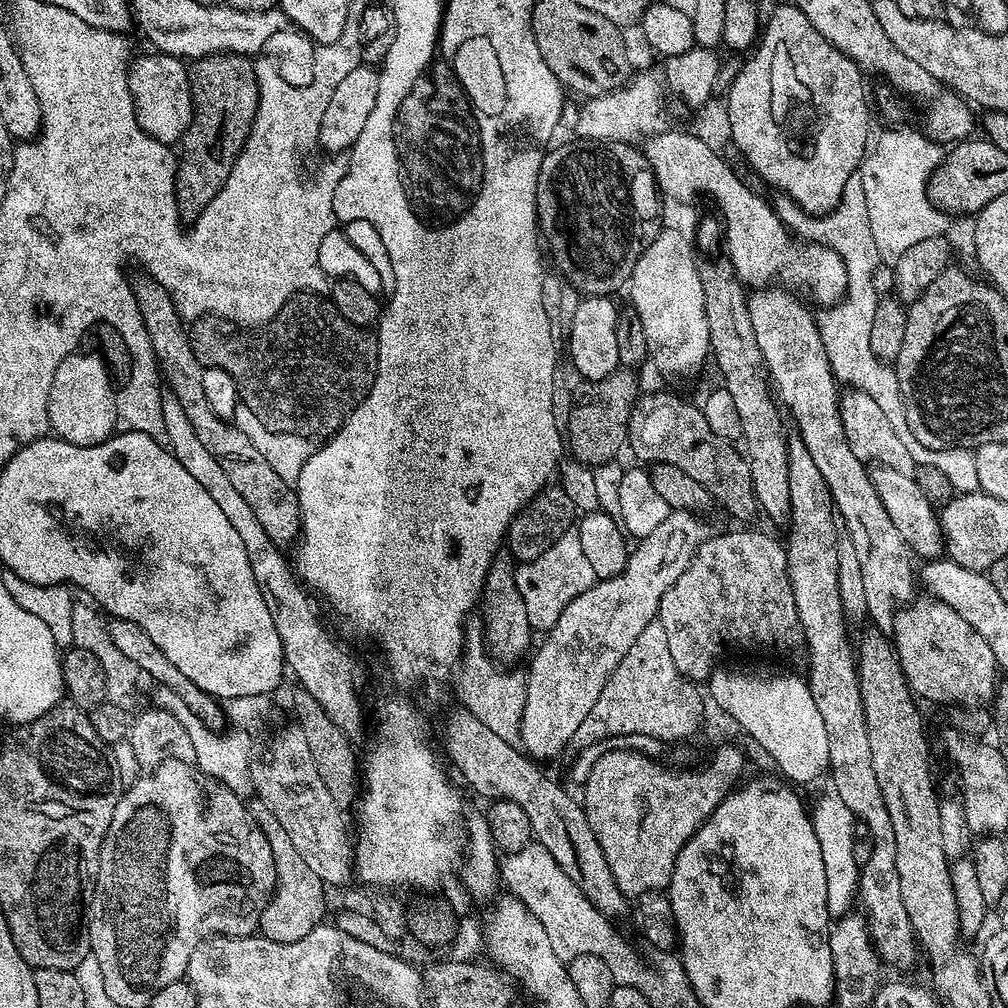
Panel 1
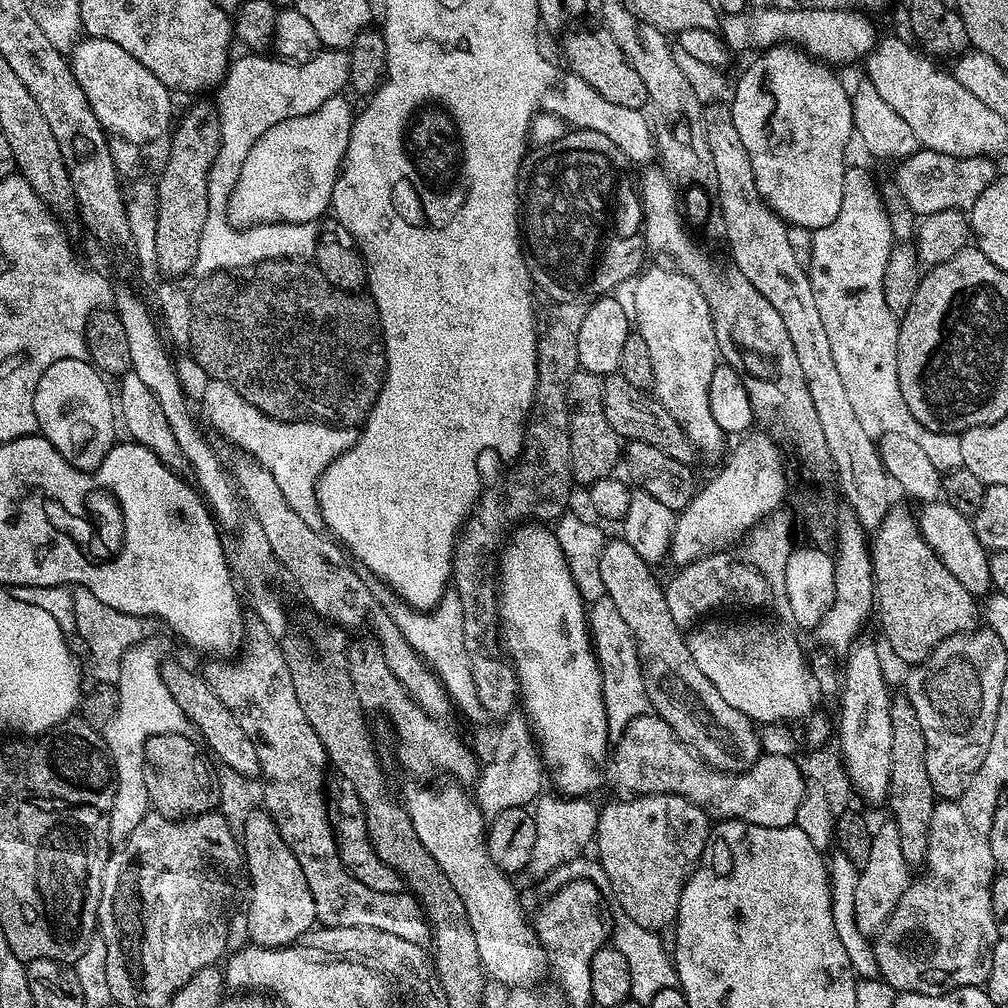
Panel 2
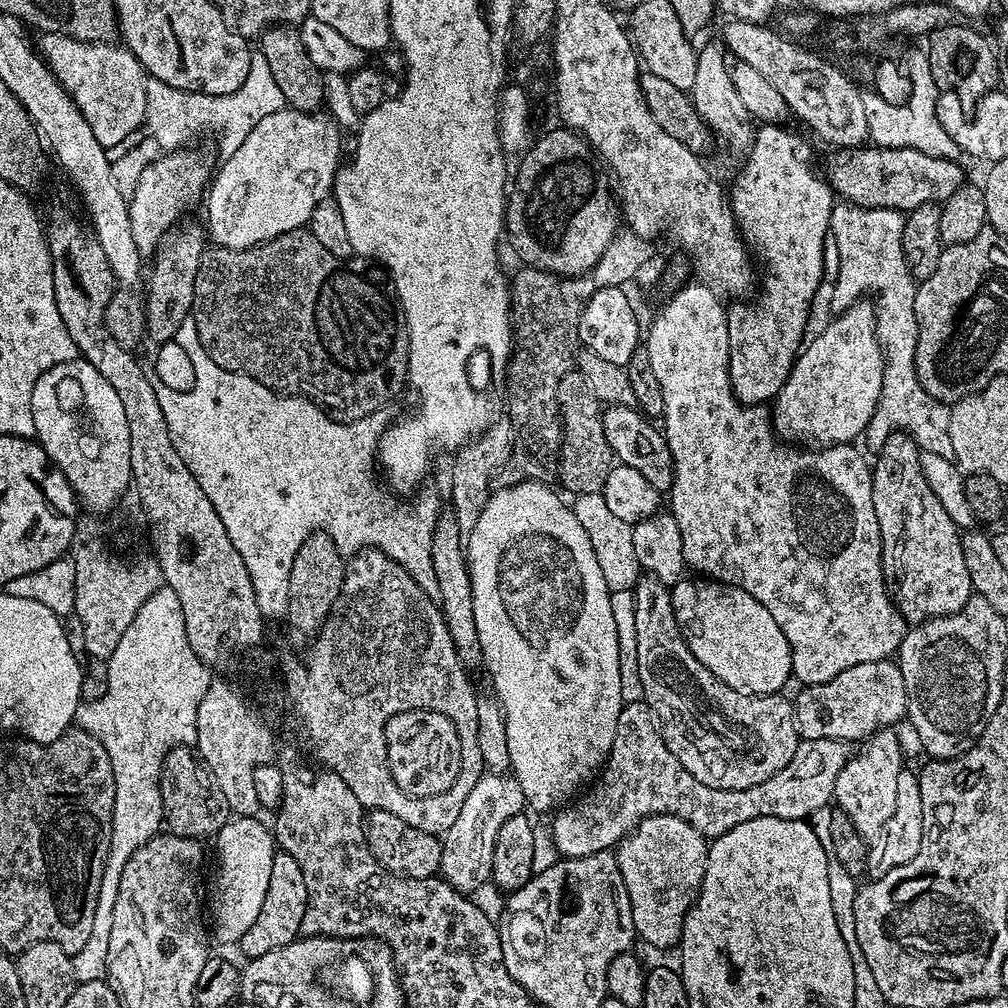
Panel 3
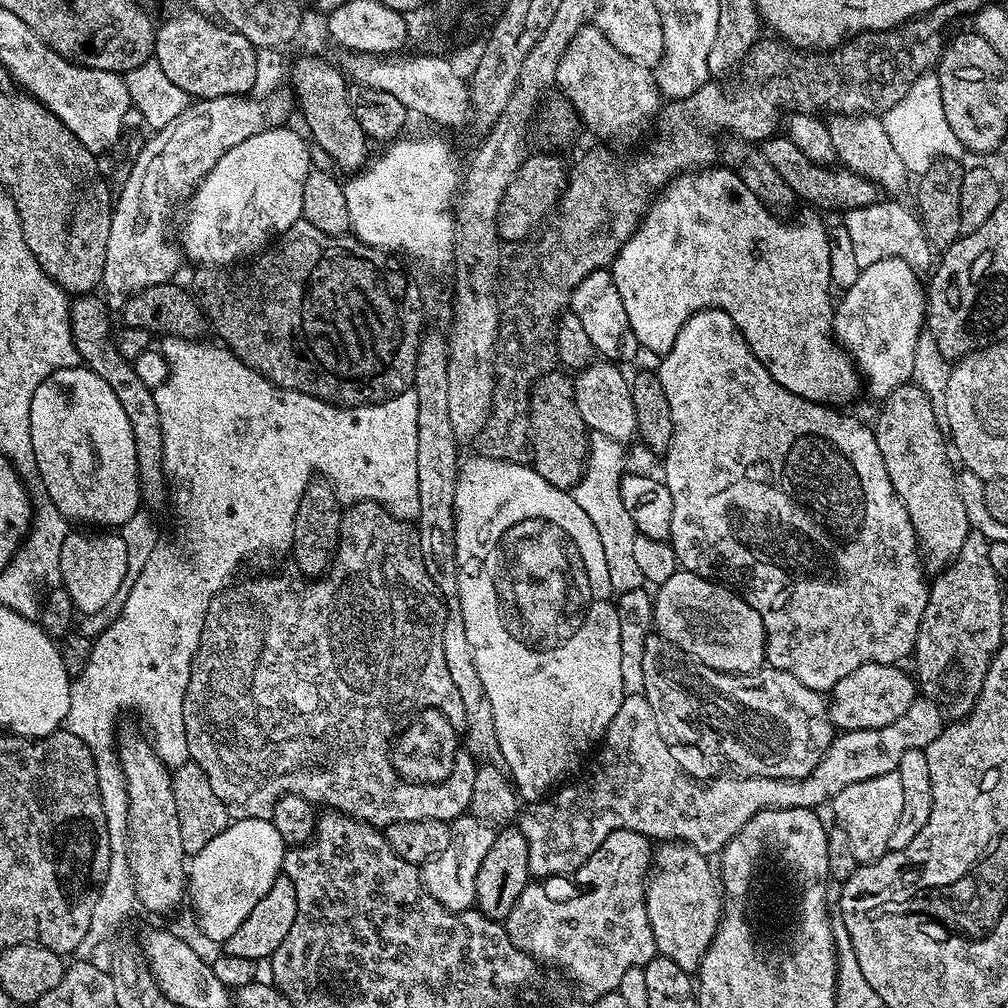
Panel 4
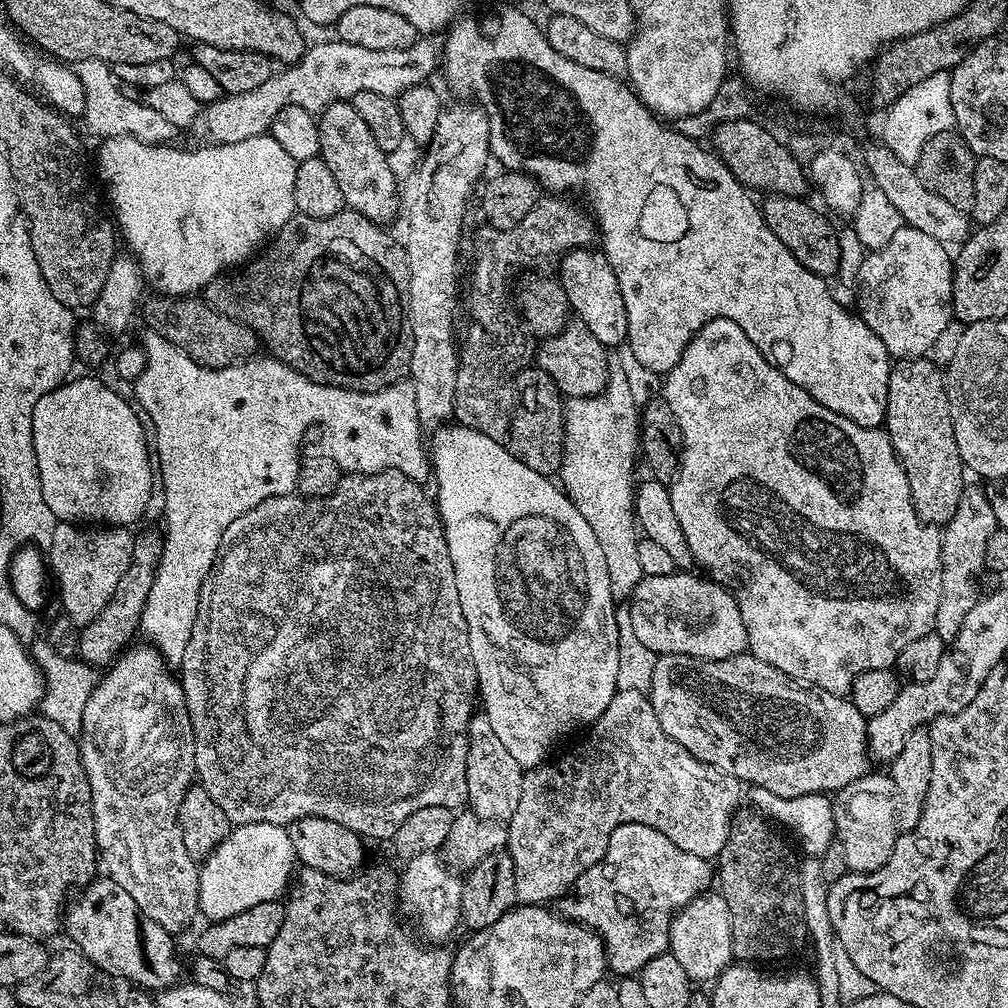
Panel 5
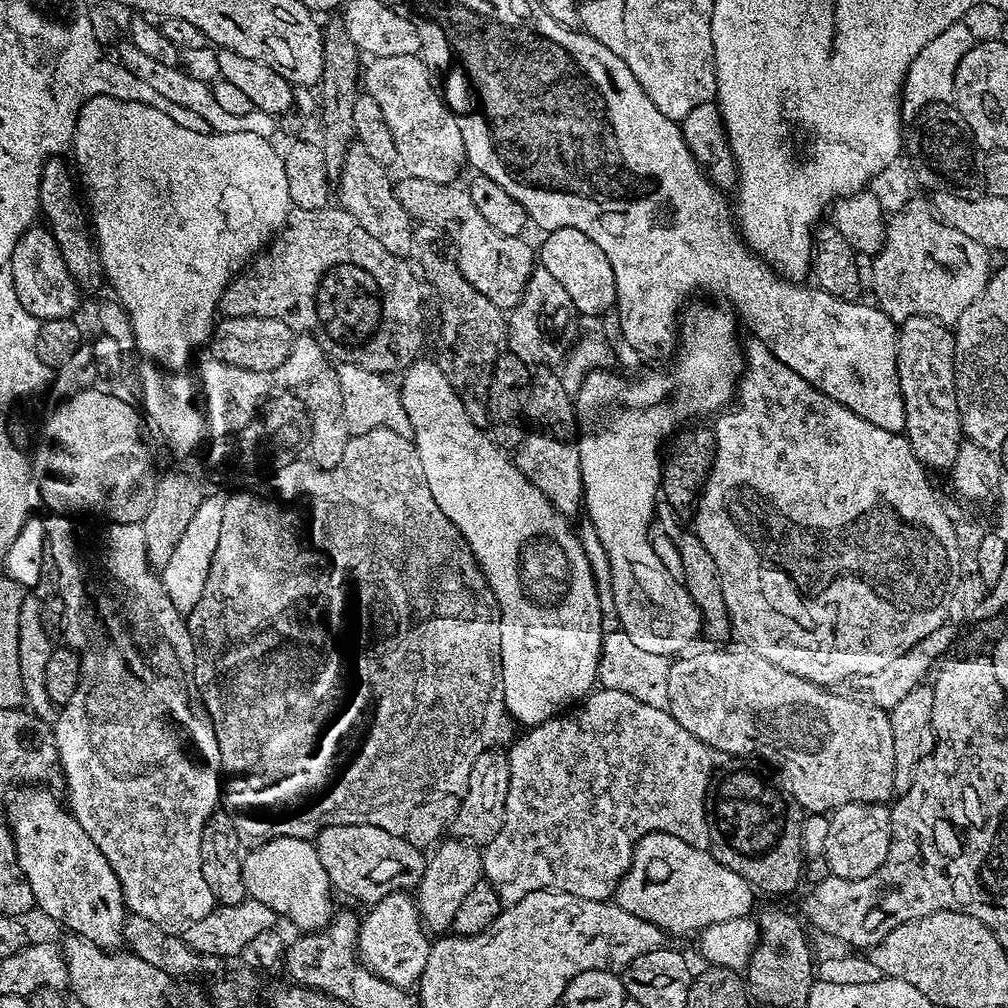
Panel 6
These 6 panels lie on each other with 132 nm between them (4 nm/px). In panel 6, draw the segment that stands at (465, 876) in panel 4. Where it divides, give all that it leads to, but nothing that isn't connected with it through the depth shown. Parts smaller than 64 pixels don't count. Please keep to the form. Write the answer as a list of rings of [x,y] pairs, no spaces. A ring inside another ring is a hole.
[[[395,892],[371,905],[363,913],[356,947],[363,963],[375,976],[380,976],[399,988],[415,989],[420,983],[422,970],[426,970],[426,958],[430,936],[421,918],[415,899],[408,892]]]

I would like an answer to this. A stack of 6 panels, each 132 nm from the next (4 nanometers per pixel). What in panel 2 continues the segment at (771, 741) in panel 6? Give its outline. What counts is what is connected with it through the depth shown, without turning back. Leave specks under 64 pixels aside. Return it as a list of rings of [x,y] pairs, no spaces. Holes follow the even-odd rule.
[[[616,538],[609,539],[600,551],[598,570],[602,574],[605,593],[612,599],[614,606],[618,606],[618,614],[622,614],[626,626],[630,626],[630,634],[636,640],[651,711],[664,720],[670,730],[674,730],[676,737],[687,744],[709,768],[716,768],[719,772],[742,772],[745,768],[752,767],[762,755],[757,725],[746,714],[734,710],[734,706],[730,706],[722,698],[722,694],[714,690],[710,678],[706,678],[706,674],[702,674],[702,670],[694,666],[685,633],[676,625],[674,618],[670,618],[664,588],[652,577],[653,569],[642,558],[638,558],[634,546],[630,546],[623,538]]]

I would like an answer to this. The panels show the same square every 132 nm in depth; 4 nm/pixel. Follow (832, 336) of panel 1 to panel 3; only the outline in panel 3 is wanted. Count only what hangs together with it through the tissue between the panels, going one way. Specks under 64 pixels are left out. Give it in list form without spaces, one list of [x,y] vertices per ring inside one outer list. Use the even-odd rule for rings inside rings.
[[[836,202],[832,206],[832,217],[830,218],[830,240],[836,243],[836,285],[832,288],[832,304],[836,307],[837,313],[845,312],[851,304],[863,301],[868,295],[876,296],[874,299],[874,307],[876,310],[876,337],[880,340],[880,349],[884,352],[884,377],[882,378],[882,394],[878,398],[878,406],[874,410],[874,418],[870,418],[868,423],[868,431],[866,433],[866,441],[873,450],[879,450],[884,447],[884,443],[890,439],[893,434],[907,434],[916,441],[917,445],[923,451],[930,454],[938,454],[941,458],[955,461],[954,445],[950,439],[950,408],[949,405],[941,404],[930,394],[926,394],[926,390],[922,390],[922,386],[918,382],[918,374],[916,373],[916,347],[918,346],[918,318],[914,314],[914,298],[916,297],[917,281],[912,279],[908,263],[904,257],[902,250],[902,230],[904,229],[905,213],[895,212],[892,208],[863,208],[857,204],[847,202]]]

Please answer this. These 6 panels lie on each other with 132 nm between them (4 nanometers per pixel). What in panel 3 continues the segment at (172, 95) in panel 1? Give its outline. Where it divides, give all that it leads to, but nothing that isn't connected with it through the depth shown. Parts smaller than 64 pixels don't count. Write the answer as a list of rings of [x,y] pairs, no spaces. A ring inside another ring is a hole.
[[[45,32],[39,38],[39,55],[68,92],[69,99],[75,101],[86,122],[90,122],[94,138],[105,150],[113,150],[127,136],[145,127],[147,77],[132,52],[112,42],[86,44],[58,32]]]

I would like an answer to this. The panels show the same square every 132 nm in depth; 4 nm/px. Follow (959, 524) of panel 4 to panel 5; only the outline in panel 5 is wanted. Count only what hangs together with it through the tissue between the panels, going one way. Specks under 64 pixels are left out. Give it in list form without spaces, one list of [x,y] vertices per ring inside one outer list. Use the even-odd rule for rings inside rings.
[[[904,358],[893,363],[888,397],[886,398],[886,418],[883,422],[890,442],[894,446],[900,464],[906,470],[910,482],[910,494],[916,504],[916,513],[929,524],[943,526],[958,510],[958,498],[962,498],[966,487],[966,469],[958,454],[958,442],[954,442],[954,426],[950,418],[950,402],[946,376],[928,361],[928,358]]]

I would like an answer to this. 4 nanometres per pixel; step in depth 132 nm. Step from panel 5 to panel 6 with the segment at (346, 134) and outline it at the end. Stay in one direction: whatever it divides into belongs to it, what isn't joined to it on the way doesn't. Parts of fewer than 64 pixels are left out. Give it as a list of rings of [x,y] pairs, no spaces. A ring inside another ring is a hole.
[[[354,143],[348,150],[338,181],[338,202],[348,213],[357,219],[358,224],[390,254],[396,257],[409,257],[415,249],[415,225],[408,211],[402,206],[395,192],[389,171],[367,153],[366,148]],[[340,196],[340,200],[339,200]],[[411,252],[411,254],[409,254]]]

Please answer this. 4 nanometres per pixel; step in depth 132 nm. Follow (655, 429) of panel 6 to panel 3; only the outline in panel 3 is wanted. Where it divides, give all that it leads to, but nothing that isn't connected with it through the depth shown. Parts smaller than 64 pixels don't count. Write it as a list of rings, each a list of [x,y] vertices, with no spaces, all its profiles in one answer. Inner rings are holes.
[[[685,578],[671,585],[674,618],[680,627],[682,638],[687,642],[689,650],[717,676],[726,686],[751,696],[774,696],[787,680],[793,679],[792,655],[790,644],[786,642],[786,634],[782,634],[782,626],[774,622],[770,610],[758,602],[758,598],[750,598],[746,590],[733,588],[708,578]]]

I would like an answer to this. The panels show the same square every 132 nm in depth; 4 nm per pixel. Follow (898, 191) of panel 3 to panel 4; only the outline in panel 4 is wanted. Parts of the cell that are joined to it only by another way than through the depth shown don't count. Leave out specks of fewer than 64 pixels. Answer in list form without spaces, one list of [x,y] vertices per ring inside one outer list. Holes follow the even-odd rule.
[[[787,135],[769,136],[763,141],[762,151],[766,162],[770,162],[770,166],[778,170],[786,186],[790,186],[793,197],[800,199],[801,196],[813,209],[829,208],[830,211],[839,213],[841,210],[861,208],[877,203],[878,189],[875,184],[871,184],[866,178],[854,174],[846,167],[821,166],[810,162],[810,158],[806,158],[806,154],[802,154],[802,150],[798,150],[798,146],[794,146],[794,142],[788,139]]]

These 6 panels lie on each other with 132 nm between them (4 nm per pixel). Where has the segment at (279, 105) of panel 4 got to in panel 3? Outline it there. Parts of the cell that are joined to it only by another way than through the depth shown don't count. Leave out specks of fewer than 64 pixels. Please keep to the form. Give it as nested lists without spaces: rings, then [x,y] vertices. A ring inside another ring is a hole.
[[[190,149],[161,155],[158,161],[144,169],[133,194],[128,198],[130,230],[142,256],[153,255],[165,233],[183,219],[186,208],[196,205],[205,195],[212,176],[212,165],[206,155]]]

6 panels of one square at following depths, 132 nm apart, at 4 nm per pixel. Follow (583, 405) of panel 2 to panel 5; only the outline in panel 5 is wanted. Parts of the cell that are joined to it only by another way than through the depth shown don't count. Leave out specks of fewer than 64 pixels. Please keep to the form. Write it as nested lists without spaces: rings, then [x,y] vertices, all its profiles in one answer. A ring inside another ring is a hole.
[[[529,366],[517,373],[515,395],[518,407],[512,413],[506,447],[530,470],[552,478],[559,473],[564,457],[564,406],[565,397],[560,387],[539,366]]]

